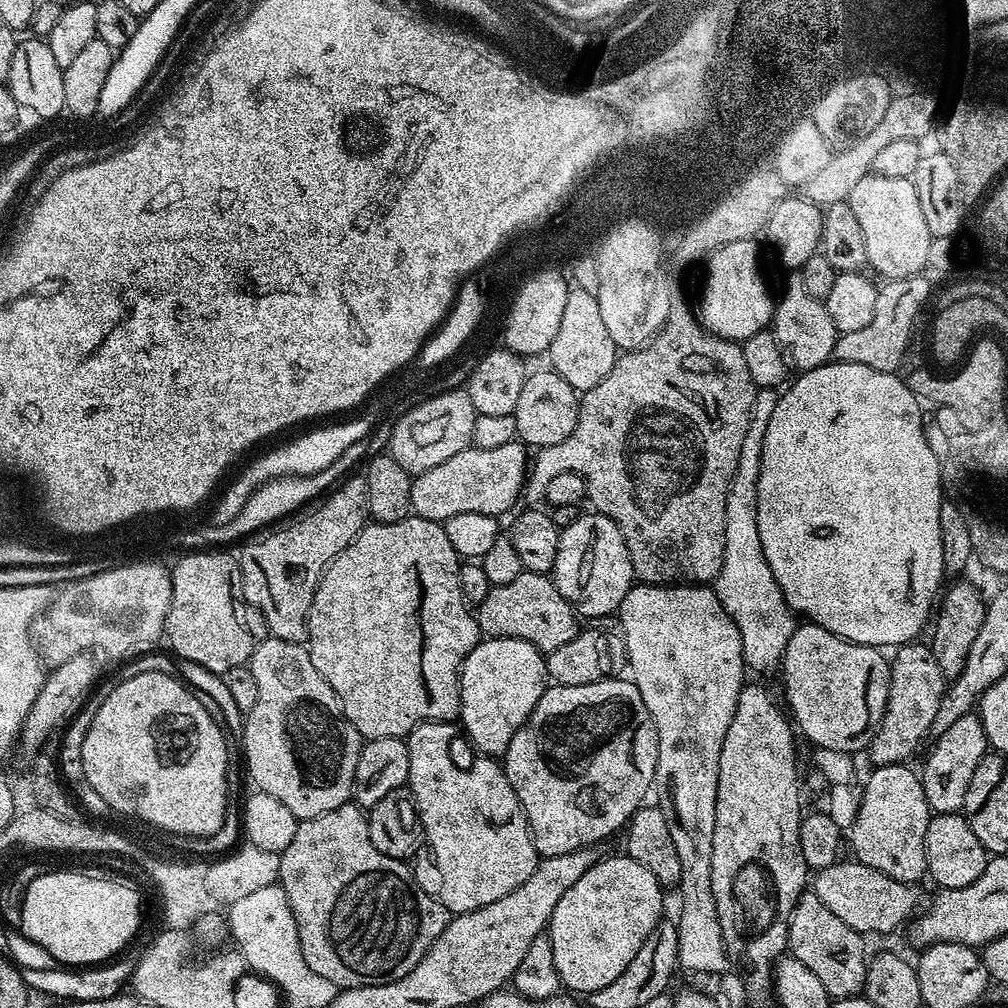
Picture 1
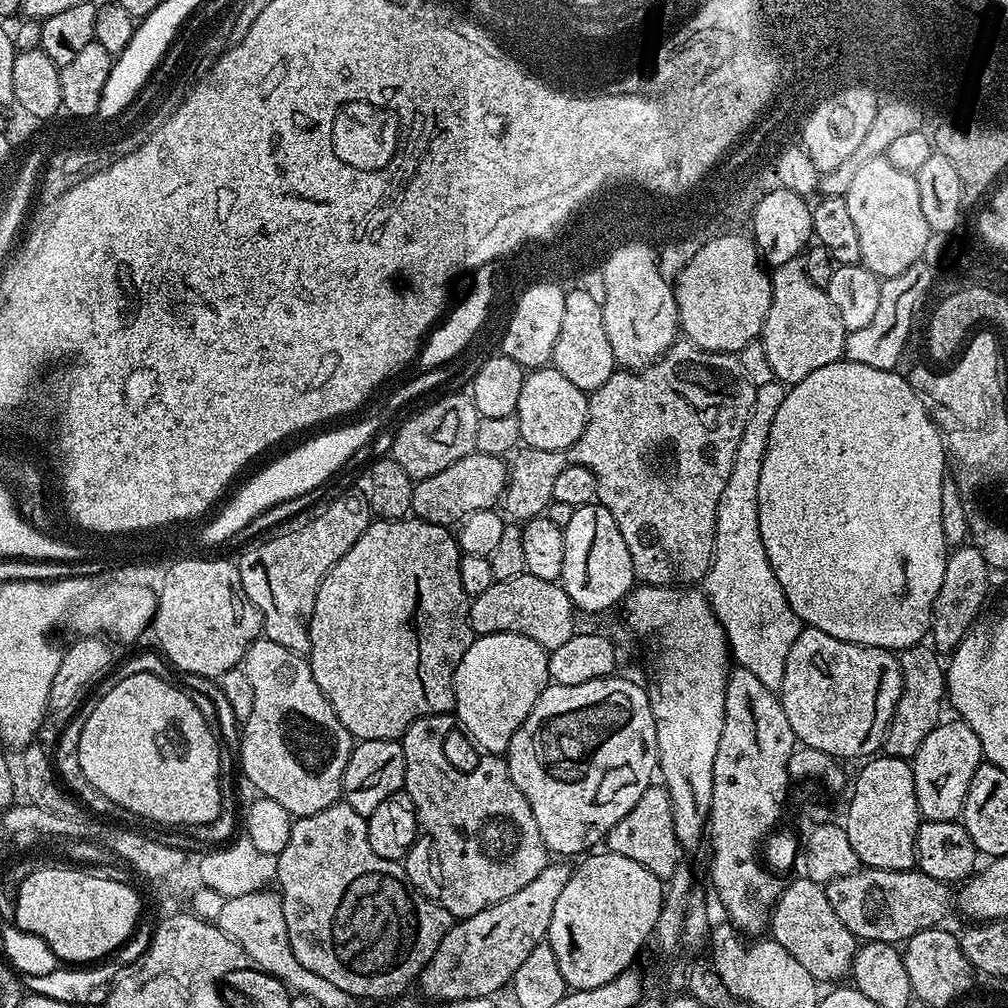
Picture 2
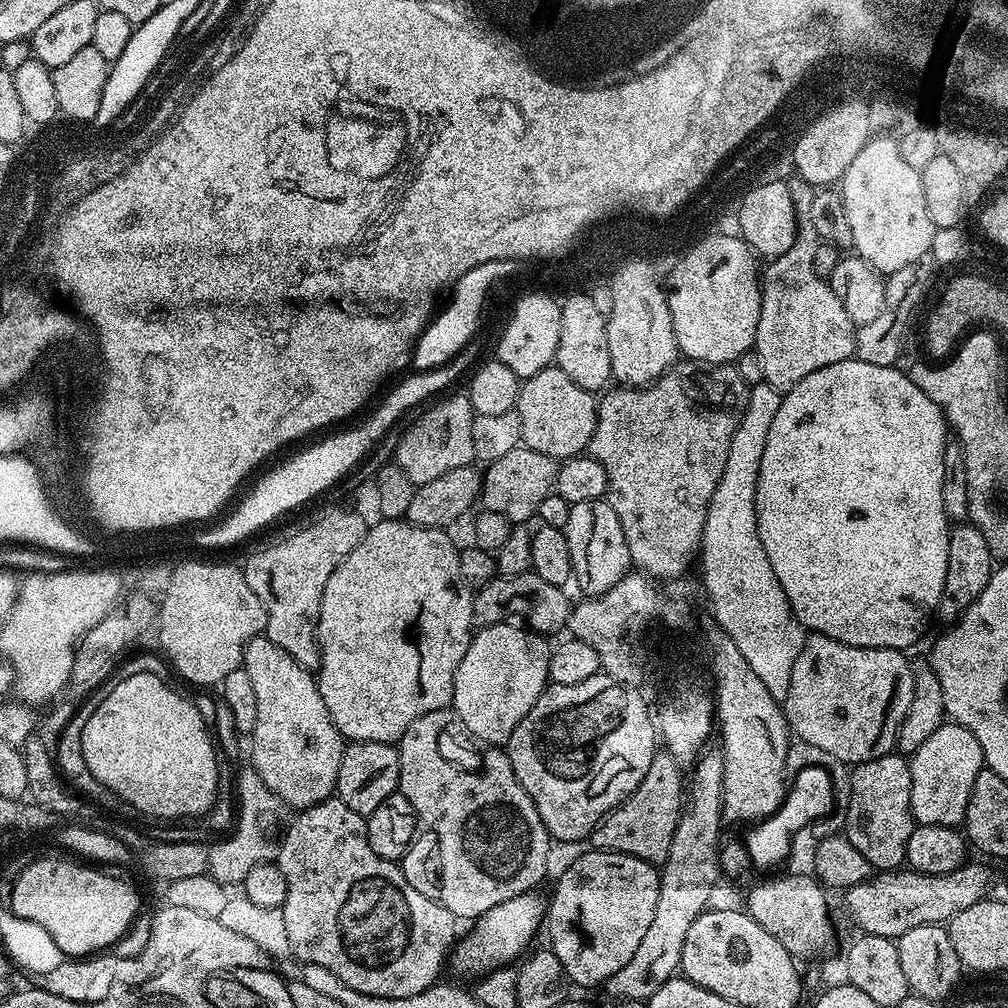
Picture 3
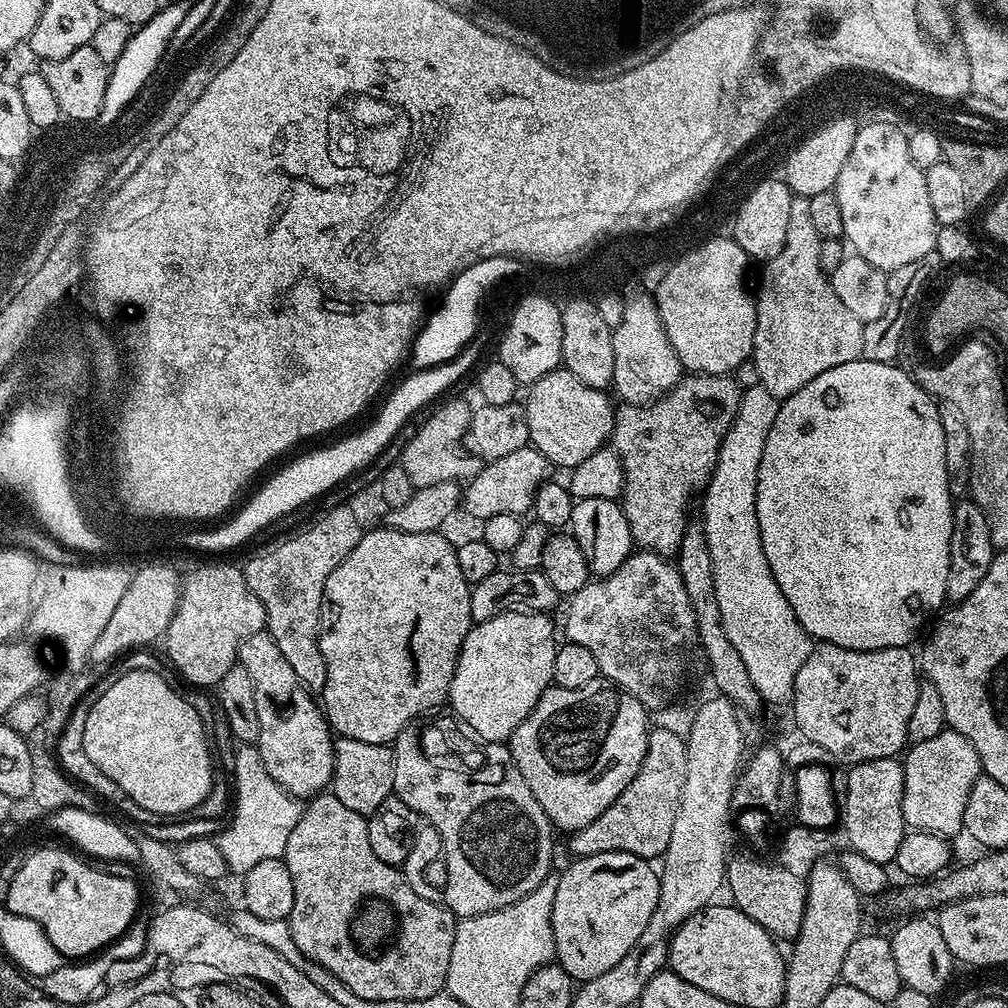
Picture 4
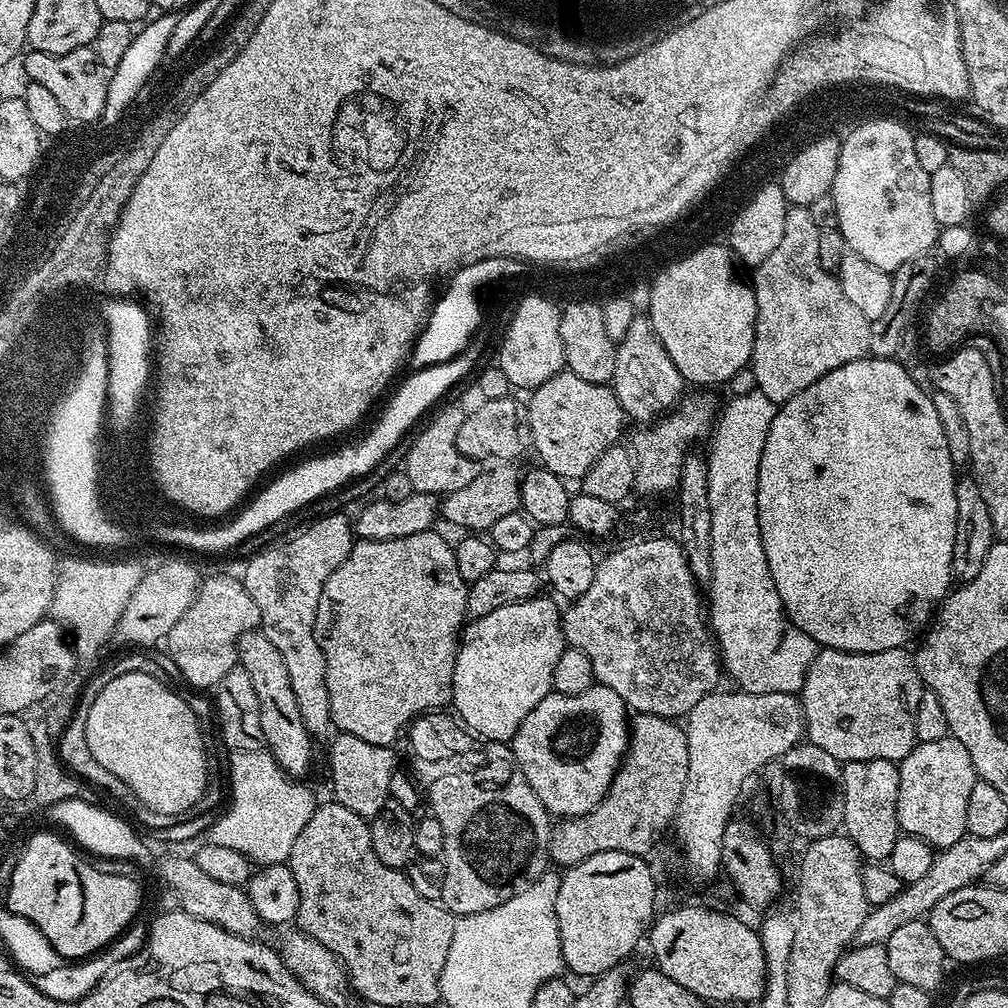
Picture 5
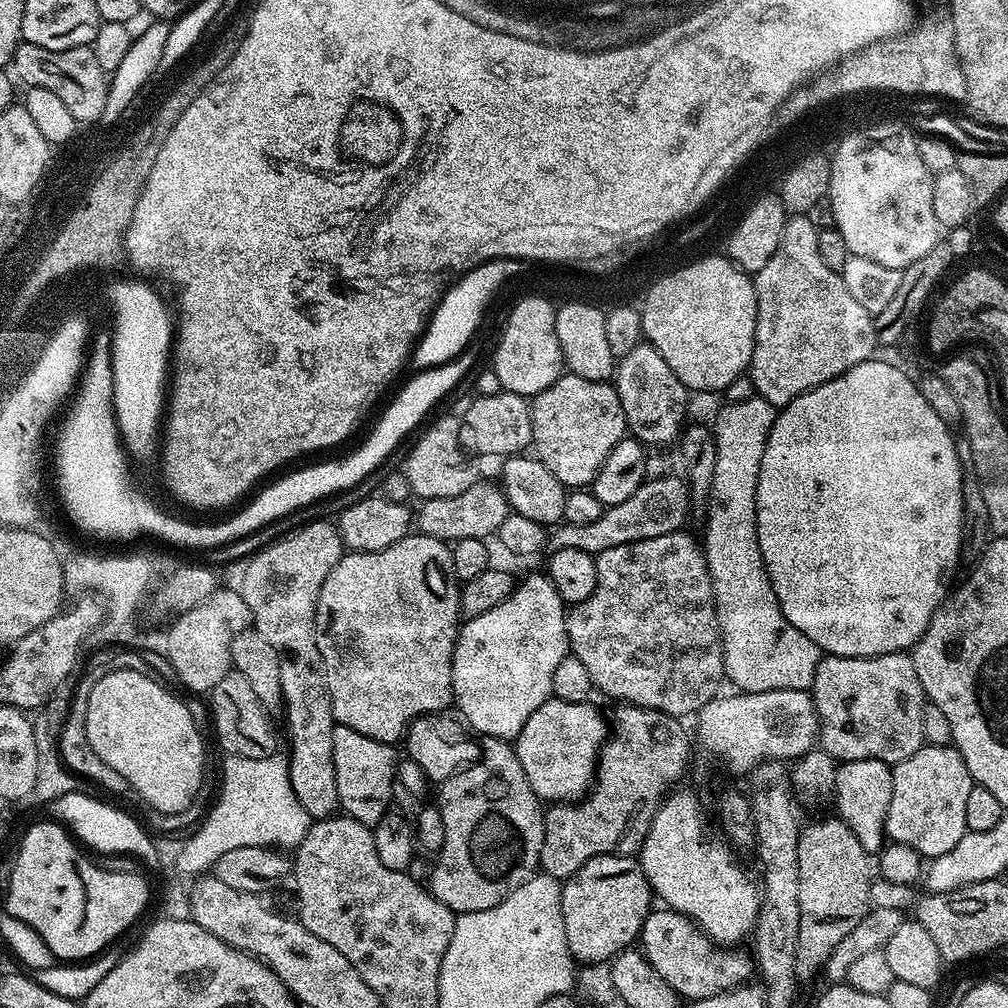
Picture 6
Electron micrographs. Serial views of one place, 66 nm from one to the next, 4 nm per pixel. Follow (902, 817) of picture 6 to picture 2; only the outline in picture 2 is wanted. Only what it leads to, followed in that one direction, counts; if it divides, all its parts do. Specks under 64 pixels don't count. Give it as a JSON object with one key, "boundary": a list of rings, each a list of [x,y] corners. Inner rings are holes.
{"boundary":[[[952,718],[949,724],[941,722],[936,725],[934,730],[930,730],[930,734],[926,734],[922,746],[918,746],[916,755],[910,760],[921,817],[924,820],[937,820],[938,822],[956,820],[964,811],[966,790],[970,790],[970,778],[974,778],[974,770],[978,770],[978,766],[983,760],[984,751],[978,742],[978,734],[974,734],[974,730],[970,730],[970,726],[963,720]]]}

